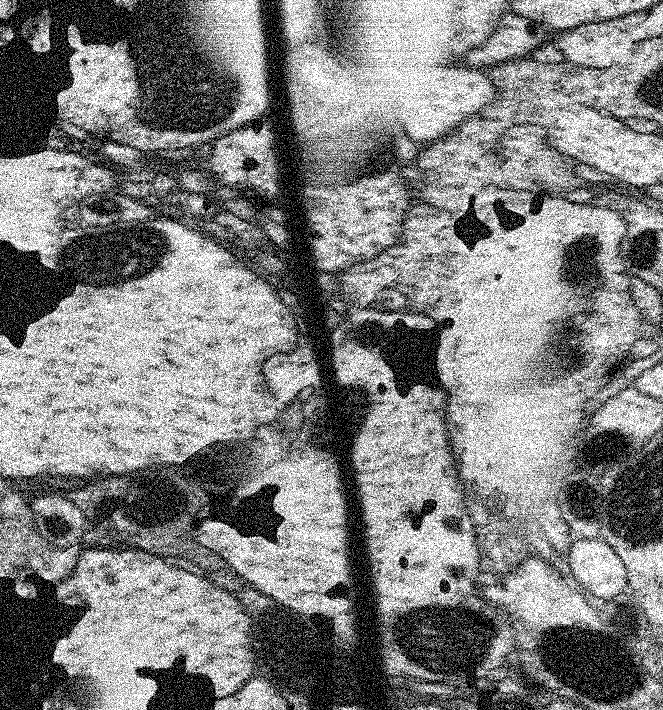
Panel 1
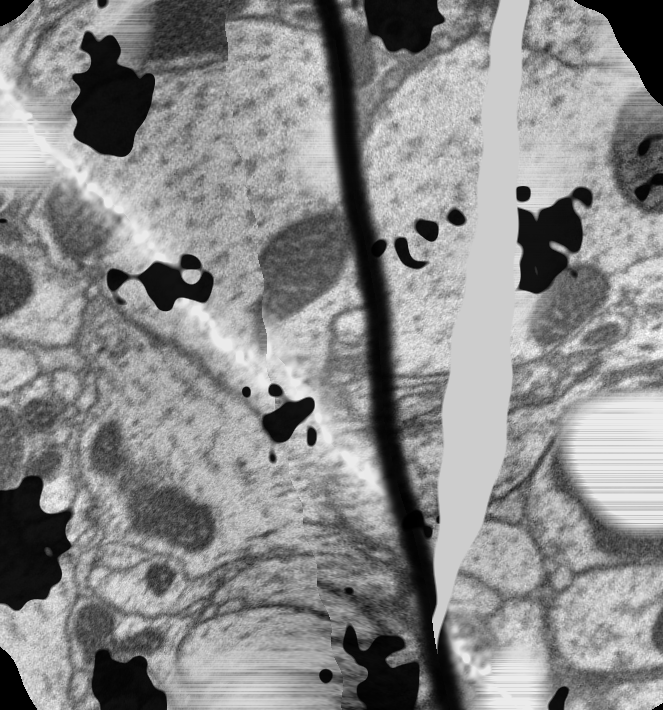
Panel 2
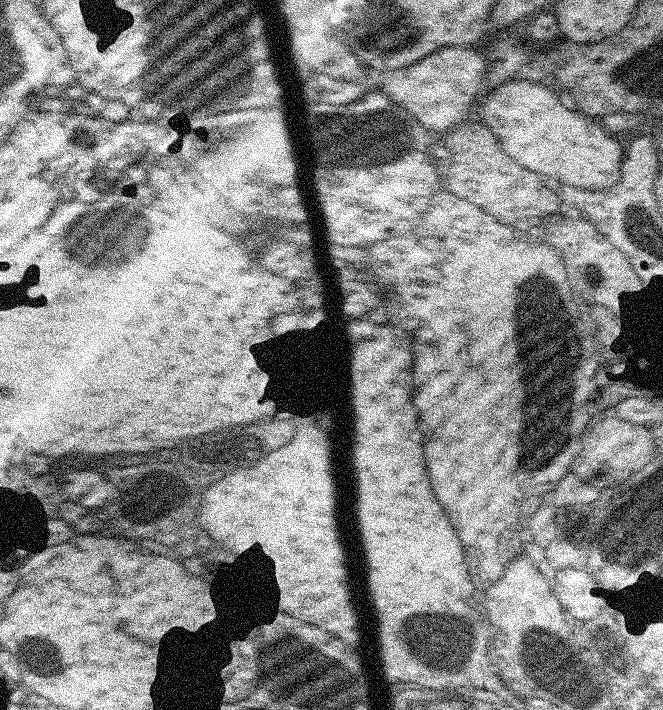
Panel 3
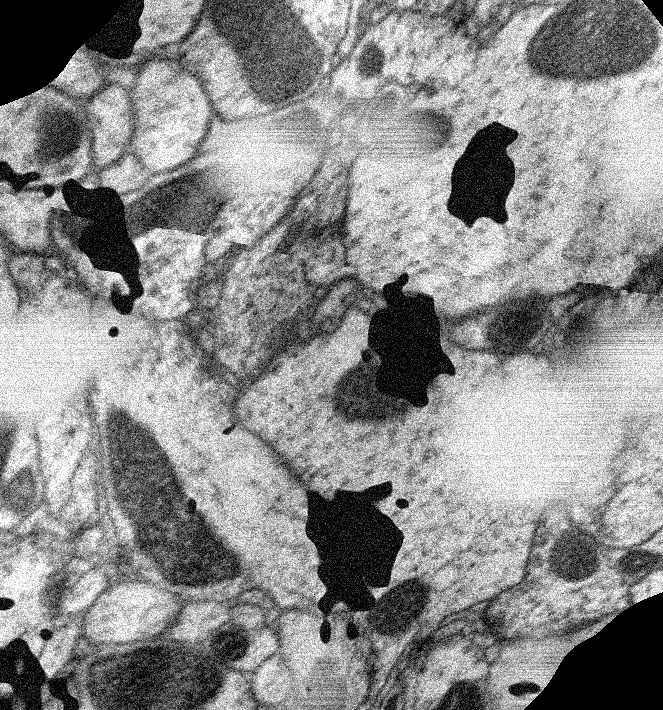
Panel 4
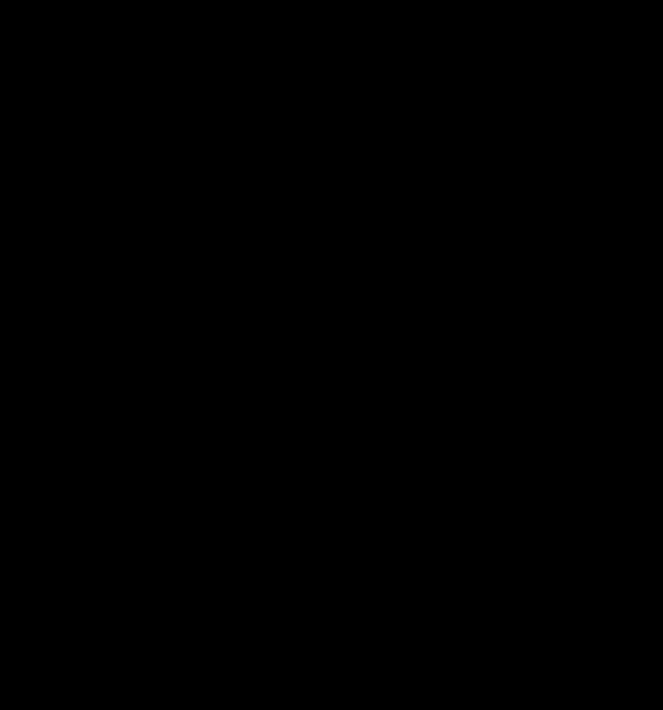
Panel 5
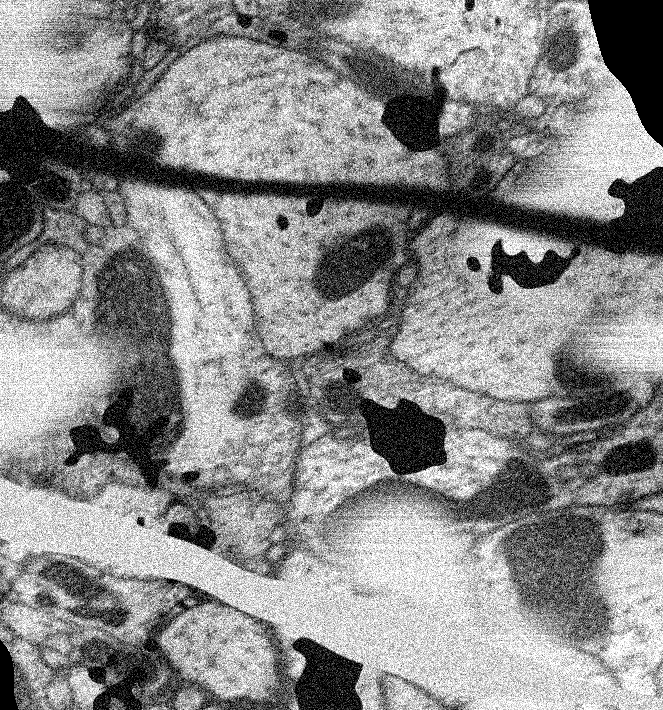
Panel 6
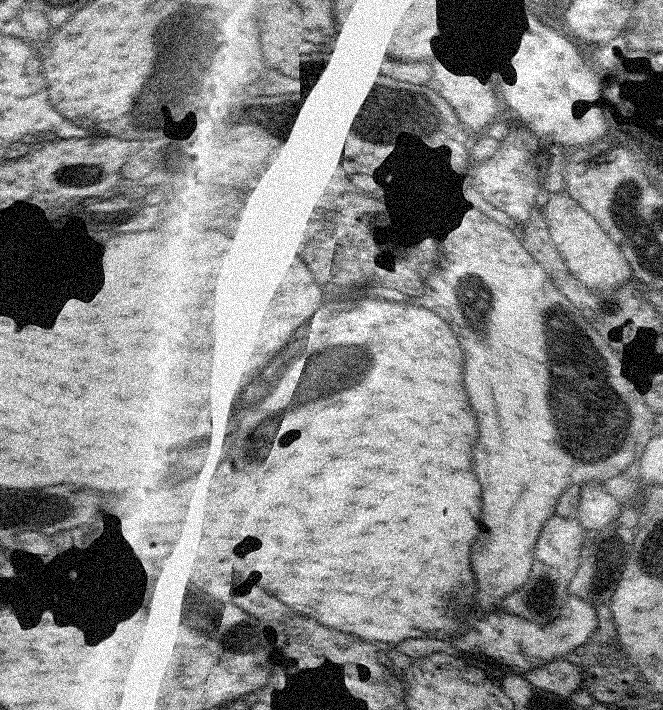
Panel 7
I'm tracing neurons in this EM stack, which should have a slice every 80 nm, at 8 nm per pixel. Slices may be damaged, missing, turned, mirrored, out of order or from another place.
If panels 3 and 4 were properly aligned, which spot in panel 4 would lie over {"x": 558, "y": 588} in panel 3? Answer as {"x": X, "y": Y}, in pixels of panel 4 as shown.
{"x": 280, "y": 662}

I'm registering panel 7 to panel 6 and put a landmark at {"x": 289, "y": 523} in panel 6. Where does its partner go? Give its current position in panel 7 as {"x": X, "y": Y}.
{"x": 471, "y": 151}

